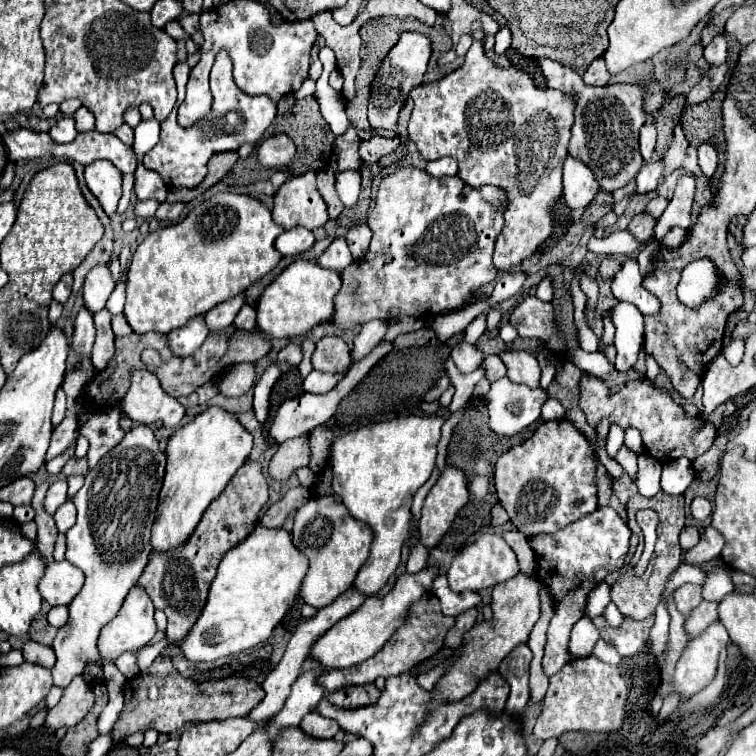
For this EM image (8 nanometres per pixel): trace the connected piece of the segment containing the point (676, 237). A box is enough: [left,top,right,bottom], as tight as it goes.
[660,227,688,251]

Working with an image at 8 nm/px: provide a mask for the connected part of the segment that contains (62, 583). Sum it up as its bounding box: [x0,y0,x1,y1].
[38,561,84,605]

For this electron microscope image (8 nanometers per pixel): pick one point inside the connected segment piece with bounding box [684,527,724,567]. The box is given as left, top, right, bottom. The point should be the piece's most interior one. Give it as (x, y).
(711, 543)

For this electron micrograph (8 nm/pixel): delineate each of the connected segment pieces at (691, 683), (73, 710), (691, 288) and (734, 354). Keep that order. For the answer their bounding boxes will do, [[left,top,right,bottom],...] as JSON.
[[662,619,728,697],[44,675,94,729],[678,259,724,307],[724,339,744,367]]

